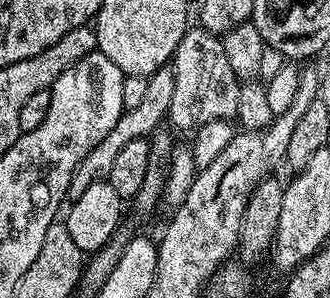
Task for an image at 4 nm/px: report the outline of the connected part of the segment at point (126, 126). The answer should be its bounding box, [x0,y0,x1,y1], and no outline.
[68,65,174,200]

